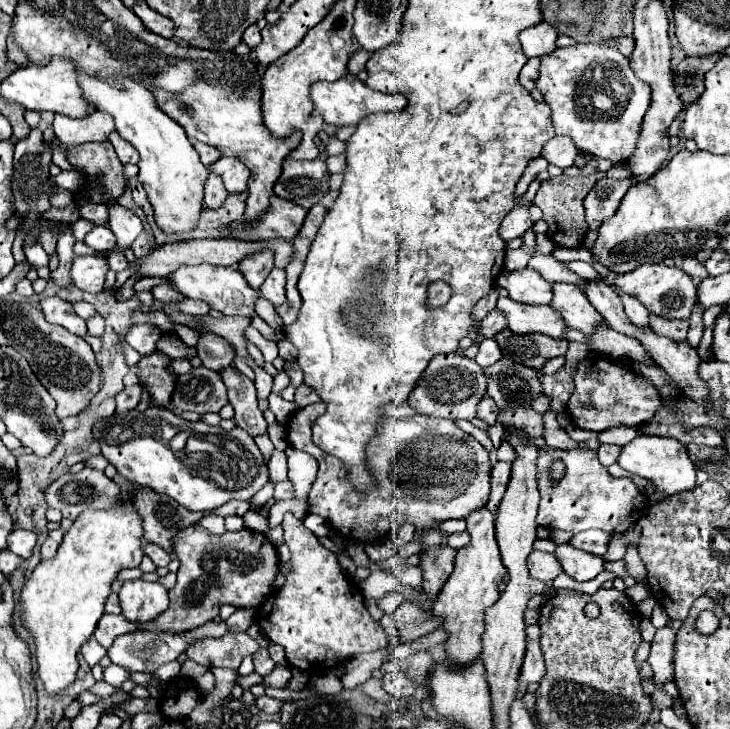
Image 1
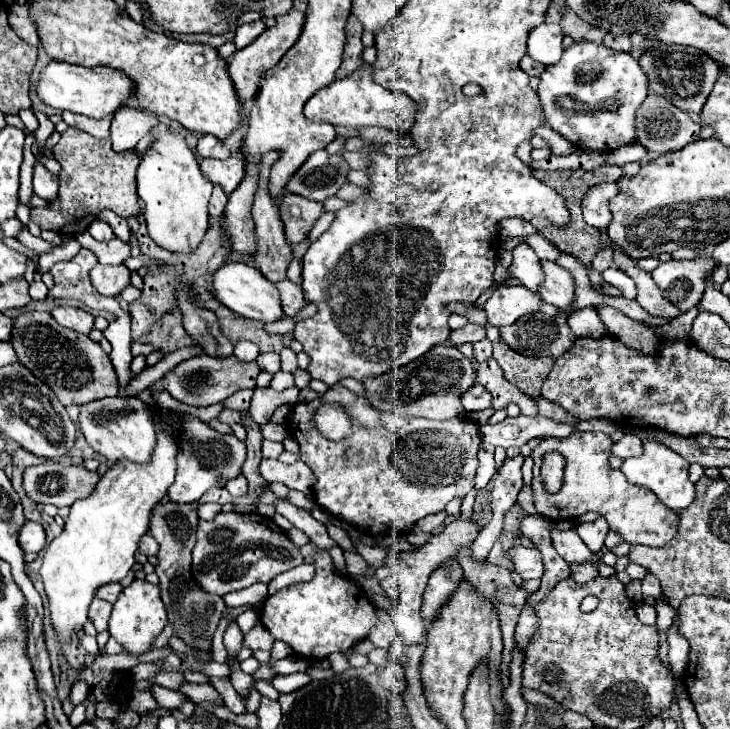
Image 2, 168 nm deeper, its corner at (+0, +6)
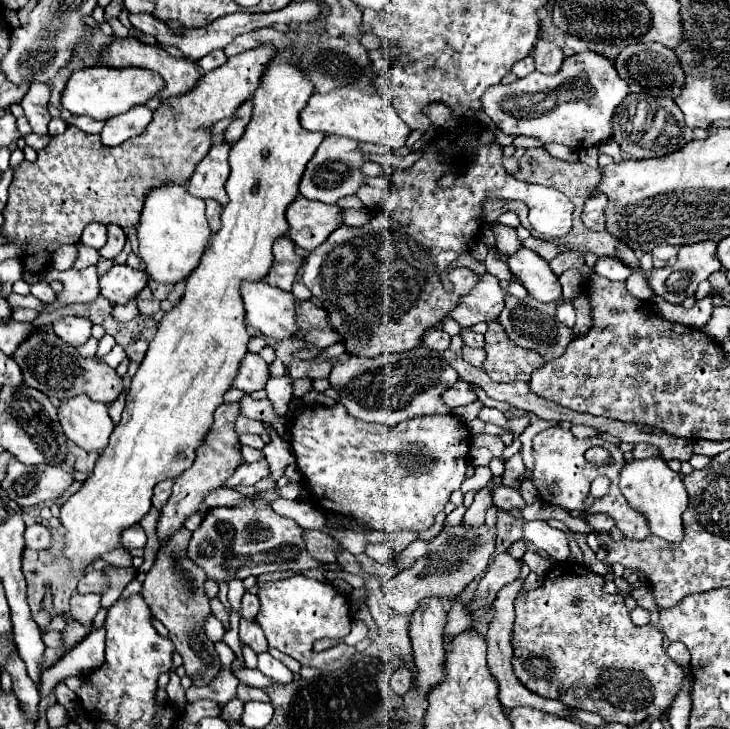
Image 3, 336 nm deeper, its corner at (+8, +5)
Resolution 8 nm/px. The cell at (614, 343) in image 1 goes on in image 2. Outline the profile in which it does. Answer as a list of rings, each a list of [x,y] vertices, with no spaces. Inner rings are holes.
[[[580,308],[568,316],[568,326],[578,338],[604,338],[610,336],[608,328],[602,324],[596,308]]]

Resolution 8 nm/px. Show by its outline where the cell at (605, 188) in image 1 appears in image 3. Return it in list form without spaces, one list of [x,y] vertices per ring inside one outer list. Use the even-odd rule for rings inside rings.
[[[592,195],[586,199],[584,211],[582,211],[582,221],[588,229],[592,231],[604,231],[606,217],[604,217],[604,207],[608,199],[604,195]]]

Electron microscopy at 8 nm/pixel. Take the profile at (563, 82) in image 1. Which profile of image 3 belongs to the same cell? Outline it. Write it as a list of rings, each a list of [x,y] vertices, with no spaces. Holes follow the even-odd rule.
[[[586,51],[580,55],[566,57],[562,71],[558,71],[556,75],[544,75],[540,71],[534,71],[532,75],[522,77],[510,85],[502,85],[502,83],[492,85],[484,91],[480,103],[482,103],[482,111],[506,135],[530,135],[530,137],[538,137],[542,143],[562,143],[572,149],[588,149],[588,147],[596,147],[604,139],[610,139],[612,115],[628,93],[630,93],[628,83],[624,83],[624,79],[616,75],[612,61],[598,53]],[[558,95],[566,95],[568,99],[560,101]]]

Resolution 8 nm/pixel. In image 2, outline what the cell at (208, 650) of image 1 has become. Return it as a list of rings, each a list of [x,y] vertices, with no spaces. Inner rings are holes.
[[[258,622],[250,632],[244,634],[244,648],[248,650],[270,650],[274,644],[274,638],[268,634],[268,630]]]

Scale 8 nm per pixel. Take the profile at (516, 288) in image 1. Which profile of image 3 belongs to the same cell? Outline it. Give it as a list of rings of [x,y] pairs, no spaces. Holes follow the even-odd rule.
[[[496,223],[494,225],[494,235],[496,235],[496,245],[504,255],[512,255],[512,251],[520,249],[520,241],[516,237],[516,229]]]

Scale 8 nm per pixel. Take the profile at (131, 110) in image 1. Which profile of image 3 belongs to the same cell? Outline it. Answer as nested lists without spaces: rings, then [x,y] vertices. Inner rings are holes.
[[[156,187],[148,193],[142,219],[138,223],[140,259],[146,263],[148,275],[158,283],[178,283],[200,265],[212,231],[204,215],[204,201],[188,195],[186,187]]]

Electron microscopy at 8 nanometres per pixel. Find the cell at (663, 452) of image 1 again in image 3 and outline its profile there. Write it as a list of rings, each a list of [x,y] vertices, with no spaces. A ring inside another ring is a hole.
[[[650,457],[642,461],[634,459],[626,463],[620,473],[620,491],[626,497],[628,505],[644,515],[652,535],[668,543],[680,543],[684,539],[682,513],[688,507],[688,493],[682,485],[682,475],[672,471],[662,457]]]

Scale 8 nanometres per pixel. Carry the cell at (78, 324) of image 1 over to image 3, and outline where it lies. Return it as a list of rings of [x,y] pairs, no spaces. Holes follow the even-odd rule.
[[[64,317],[64,319],[56,321],[52,327],[54,327],[54,333],[64,343],[68,343],[70,347],[80,347],[90,339],[92,323],[82,317]]]

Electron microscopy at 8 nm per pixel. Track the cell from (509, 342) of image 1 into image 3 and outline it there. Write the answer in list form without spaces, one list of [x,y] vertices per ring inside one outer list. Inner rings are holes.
[[[508,293],[508,297],[506,297],[506,307],[504,307],[502,313],[500,313],[500,321],[502,321],[502,325],[506,327],[508,337],[510,337],[516,345],[540,353],[540,355],[544,357],[544,361],[552,361],[552,359],[560,357],[560,355],[564,353],[566,345],[574,339],[572,329],[564,327],[564,325],[556,319],[556,303],[560,303],[560,301],[540,303],[540,301],[536,301],[534,297],[518,299],[518,297],[512,297],[512,295]]]

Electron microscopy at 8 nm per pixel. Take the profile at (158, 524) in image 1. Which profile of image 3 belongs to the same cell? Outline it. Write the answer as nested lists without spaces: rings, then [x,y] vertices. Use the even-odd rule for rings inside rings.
[[[180,529],[178,535],[172,535],[166,541],[166,547],[160,549],[158,559],[154,561],[150,573],[146,575],[142,595],[144,595],[144,601],[148,603],[152,615],[156,619],[160,619],[164,623],[164,627],[168,629],[168,637],[172,639],[176,651],[184,659],[188,677],[194,681],[194,685],[206,687],[218,675],[222,665],[220,665],[218,653],[214,649],[214,643],[206,637],[206,633],[202,629],[204,619],[210,615],[210,603],[208,603],[208,597],[204,595],[206,573],[194,561],[190,561],[186,555],[190,535],[192,533],[188,529]]]

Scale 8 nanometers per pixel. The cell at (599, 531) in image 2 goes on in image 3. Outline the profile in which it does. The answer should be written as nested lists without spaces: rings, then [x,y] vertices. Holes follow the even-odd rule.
[[[592,513],[586,517],[586,521],[594,527],[594,529],[604,529],[610,531],[614,527],[614,519],[610,519],[606,513]]]

